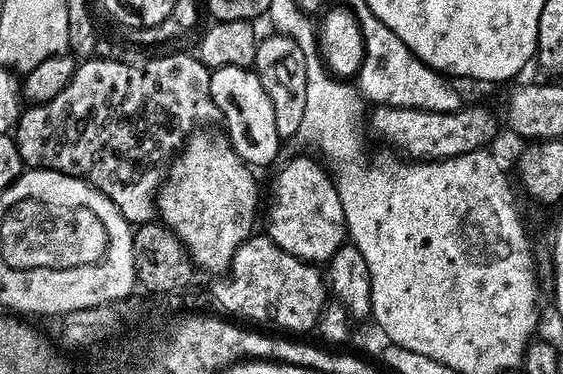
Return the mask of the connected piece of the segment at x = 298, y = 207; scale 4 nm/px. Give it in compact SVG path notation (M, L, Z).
M311 157L291 158L275 179L275 200L267 211L265 233L284 252L314 265L327 263L346 239L346 214L330 172Z

